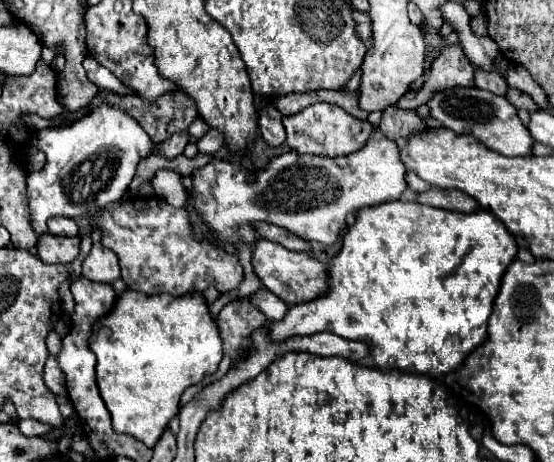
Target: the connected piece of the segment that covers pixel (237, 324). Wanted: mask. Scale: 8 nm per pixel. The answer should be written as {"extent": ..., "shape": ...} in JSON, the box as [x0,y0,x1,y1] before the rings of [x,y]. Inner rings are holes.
{"extent":[216,299,268,349],"shape":[[[248,299],[233,300],[220,311],[216,325],[224,345],[237,349],[252,331],[268,323],[265,315],[249,303]]]}

